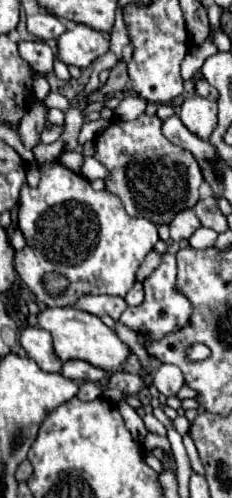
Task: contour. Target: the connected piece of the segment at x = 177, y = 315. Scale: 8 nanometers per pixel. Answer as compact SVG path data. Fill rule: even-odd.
M164 254L162 264L144 280L144 292L144 302L136 308L126 308L126 312L120 316L120 322L124 322L128 328L134 332L148 332L152 338L160 340L164 334L180 330L188 322L192 304L176 290L176 258L172 254Z

